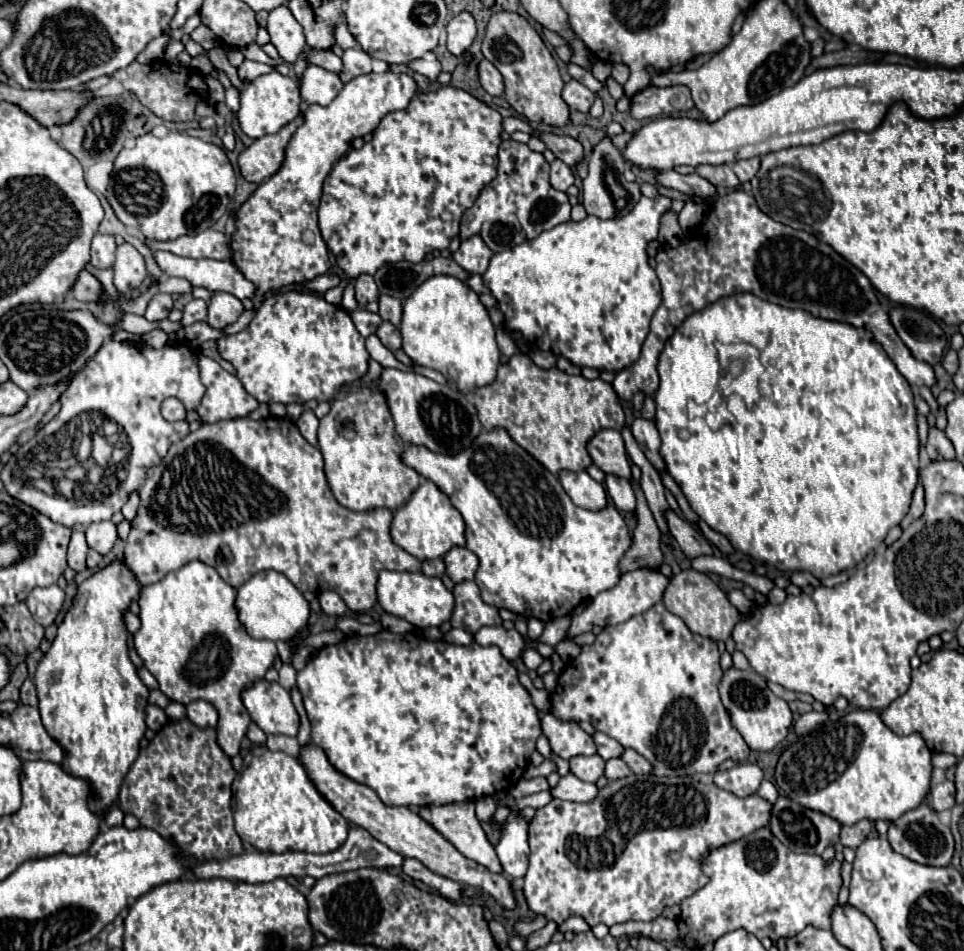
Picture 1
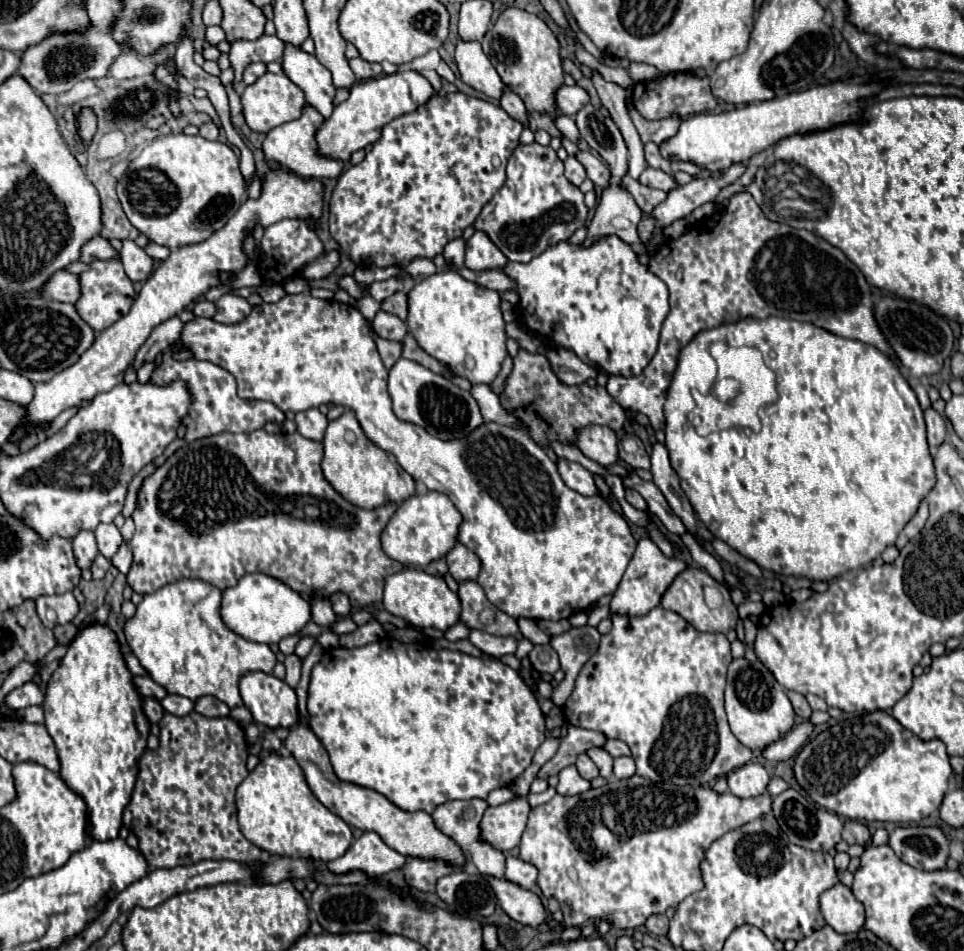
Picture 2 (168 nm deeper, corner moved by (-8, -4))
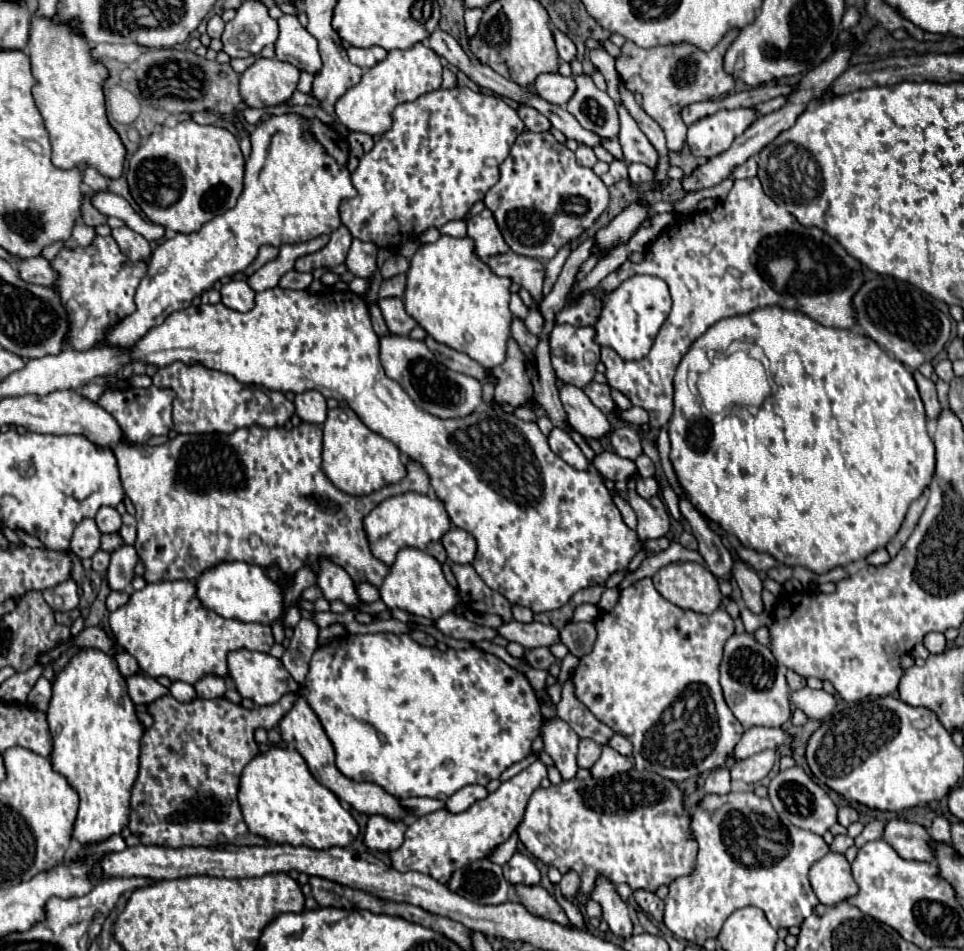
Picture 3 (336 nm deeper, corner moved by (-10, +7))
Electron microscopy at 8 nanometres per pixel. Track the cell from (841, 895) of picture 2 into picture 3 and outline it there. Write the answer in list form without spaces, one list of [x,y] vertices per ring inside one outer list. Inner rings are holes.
[[[829,851],[809,869],[809,881],[817,899],[825,905],[835,905],[857,895],[859,887],[851,877],[851,865],[845,855]]]

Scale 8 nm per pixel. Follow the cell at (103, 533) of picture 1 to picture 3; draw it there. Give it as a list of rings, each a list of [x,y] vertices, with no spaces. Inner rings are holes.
[[[101,507],[95,521],[101,533],[117,533],[121,529],[121,515],[115,511],[115,507]]]

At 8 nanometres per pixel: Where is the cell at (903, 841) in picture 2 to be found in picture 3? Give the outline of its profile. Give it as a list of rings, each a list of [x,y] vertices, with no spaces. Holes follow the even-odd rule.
[[[891,819],[885,825],[883,839],[903,857],[915,861],[935,859],[935,849],[931,847],[931,835],[925,827],[909,823],[903,819]]]

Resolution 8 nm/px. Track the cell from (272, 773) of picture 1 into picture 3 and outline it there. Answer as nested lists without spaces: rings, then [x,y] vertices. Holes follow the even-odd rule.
[[[271,747],[267,753],[255,755],[243,769],[239,803],[251,833],[275,845],[303,845],[311,849],[349,847],[359,835],[357,821],[343,809],[335,793],[311,775],[305,759],[295,749]]]

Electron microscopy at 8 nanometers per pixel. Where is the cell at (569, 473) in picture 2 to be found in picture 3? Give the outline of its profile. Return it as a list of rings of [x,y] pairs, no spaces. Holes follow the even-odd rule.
[[[553,427],[547,439],[549,439],[551,451],[557,453],[567,465],[571,465],[571,467],[575,467],[579,471],[589,469],[587,457],[583,457],[583,451],[579,449],[579,445],[575,445],[575,441],[571,439],[571,435],[565,429]]]

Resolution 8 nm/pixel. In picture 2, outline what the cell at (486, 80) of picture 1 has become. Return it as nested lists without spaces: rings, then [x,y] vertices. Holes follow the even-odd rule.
[[[503,88],[503,94],[501,94],[501,100],[499,100],[501,108],[515,120],[519,120],[523,126],[527,126],[527,110],[525,110],[525,104],[523,100],[511,90],[511,88]]]

